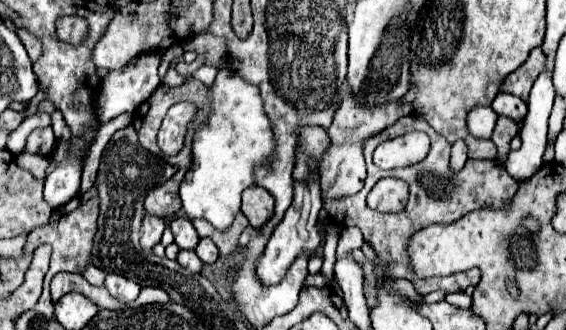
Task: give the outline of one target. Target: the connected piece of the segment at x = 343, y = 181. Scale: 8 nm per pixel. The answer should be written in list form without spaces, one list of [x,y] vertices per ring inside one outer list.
[[[348,92],[334,116],[332,126],[328,128],[332,146],[326,152],[326,156],[322,158],[322,166],[320,166],[320,188],[326,196],[332,198],[340,198],[340,196],[348,196],[348,194],[356,194],[362,186],[364,186],[364,178],[366,178],[366,164],[364,164],[364,156],[362,156],[362,140],[366,140],[368,136],[382,132],[384,128],[392,126],[398,118],[402,116],[410,116],[414,108],[410,108],[410,104],[396,100],[392,104],[382,104],[378,108],[366,108],[364,104],[360,104],[356,100],[356,96],[352,92]]]

